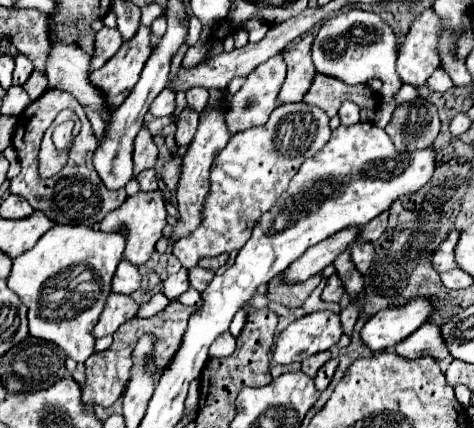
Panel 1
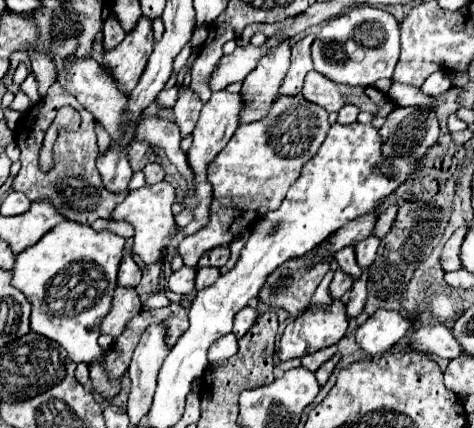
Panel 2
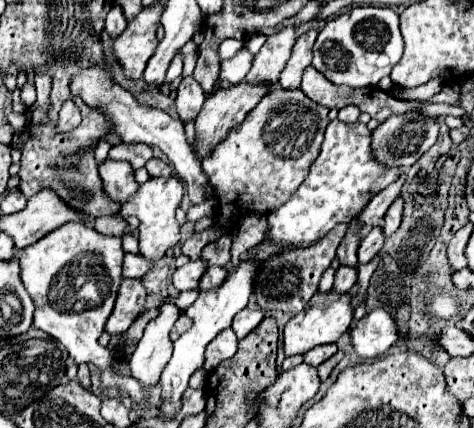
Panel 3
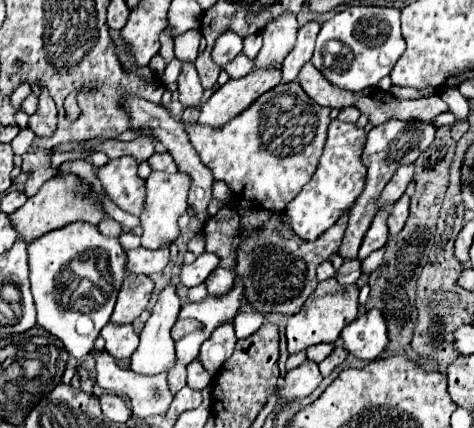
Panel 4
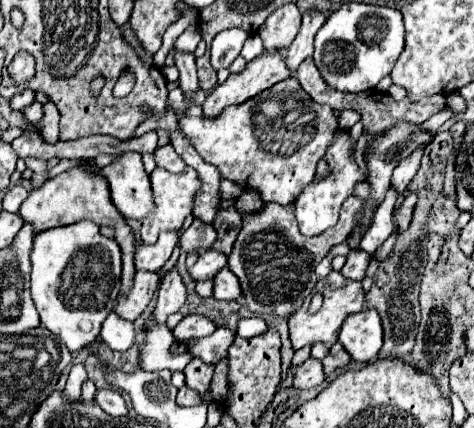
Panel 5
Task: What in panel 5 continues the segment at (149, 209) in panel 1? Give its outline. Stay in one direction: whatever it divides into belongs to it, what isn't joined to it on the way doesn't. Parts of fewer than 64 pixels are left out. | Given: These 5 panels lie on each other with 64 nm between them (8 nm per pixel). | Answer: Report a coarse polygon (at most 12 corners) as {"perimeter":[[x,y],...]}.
{"perimeter":[[192,168],[150,174],[156,210],[140,238],[156,244],[162,230],[180,230],[192,214],[200,180]]}

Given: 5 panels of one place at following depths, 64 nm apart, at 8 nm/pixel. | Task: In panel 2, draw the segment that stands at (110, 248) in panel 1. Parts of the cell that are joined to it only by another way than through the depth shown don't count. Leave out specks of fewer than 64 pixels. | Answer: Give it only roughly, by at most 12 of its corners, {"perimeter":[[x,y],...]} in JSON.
{"perimeter":[[64,222],[16,256],[32,332],[104,354],[124,244]]}

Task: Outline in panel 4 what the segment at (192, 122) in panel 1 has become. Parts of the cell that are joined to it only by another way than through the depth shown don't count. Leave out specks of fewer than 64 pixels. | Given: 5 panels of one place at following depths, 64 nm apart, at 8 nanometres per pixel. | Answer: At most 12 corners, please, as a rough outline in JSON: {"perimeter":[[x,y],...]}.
{"perimeter":[[184,62],[178,92],[184,108],[198,106],[204,88],[194,64]]}

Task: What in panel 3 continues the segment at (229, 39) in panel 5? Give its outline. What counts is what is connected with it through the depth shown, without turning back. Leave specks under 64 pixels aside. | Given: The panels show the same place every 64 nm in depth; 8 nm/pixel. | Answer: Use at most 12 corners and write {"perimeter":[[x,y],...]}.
{"perimeter":[[234,38],[220,44],[222,60],[232,56],[244,46],[242,40]]}

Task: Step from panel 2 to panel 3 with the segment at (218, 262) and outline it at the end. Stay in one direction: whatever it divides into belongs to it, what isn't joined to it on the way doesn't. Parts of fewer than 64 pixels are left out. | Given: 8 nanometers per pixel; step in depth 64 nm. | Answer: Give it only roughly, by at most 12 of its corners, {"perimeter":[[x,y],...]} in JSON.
{"perimeter":[[232,234],[202,250],[202,260],[226,266],[230,260]]}

